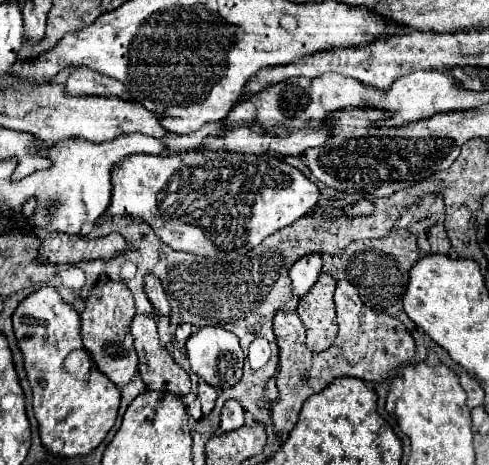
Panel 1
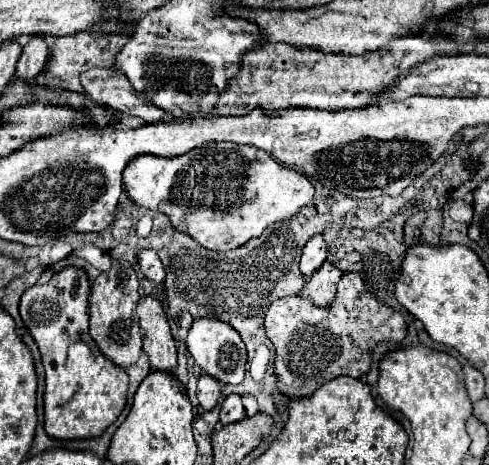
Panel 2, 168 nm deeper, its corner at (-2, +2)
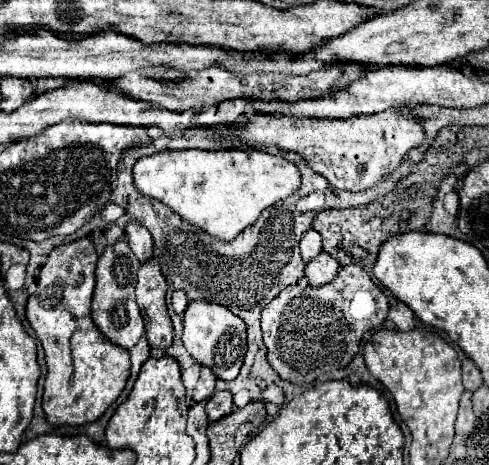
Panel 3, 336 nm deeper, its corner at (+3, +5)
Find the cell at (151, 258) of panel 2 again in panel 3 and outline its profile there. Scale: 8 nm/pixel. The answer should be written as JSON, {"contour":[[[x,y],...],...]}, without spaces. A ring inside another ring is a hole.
{"contour":[[[130,222],[126,226],[126,236],[128,236],[128,244],[132,248],[132,252],[136,254],[136,258],[144,264],[152,258],[152,236],[150,232],[138,224],[138,222]]]}

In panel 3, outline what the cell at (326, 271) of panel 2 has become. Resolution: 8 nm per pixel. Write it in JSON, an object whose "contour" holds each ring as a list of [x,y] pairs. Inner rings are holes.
{"contour":[[[320,252],[312,262],[306,264],[308,284],[314,288],[330,284],[334,280],[338,268],[340,268],[340,264],[328,252]]]}

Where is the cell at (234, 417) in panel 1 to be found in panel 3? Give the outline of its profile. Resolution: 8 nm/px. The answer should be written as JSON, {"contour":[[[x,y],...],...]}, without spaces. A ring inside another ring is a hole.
{"contour":[[[228,390],[216,392],[216,394],[208,400],[208,404],[206,404],[206,412],[208,412],[210,422],[220,420],[222,416],[230,414],[232,410],[234,410],[234,402],[232,402],[232,394],[230,394]]]}

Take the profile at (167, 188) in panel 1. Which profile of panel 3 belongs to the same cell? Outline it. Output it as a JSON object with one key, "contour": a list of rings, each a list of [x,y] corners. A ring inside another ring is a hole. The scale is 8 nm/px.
{"contour":[[[256,148],[246,150],[164,150],[152,156],[144,156],[134,164],[134,188],[150,198],[160,200],[170,206],[182,220],[196,224],[202,232],[210,234],[216,240],[230,242],[244,228],[252,226],[260,212],[268,206],[274,206],[278,200],[292,196],[300,188],[298,168],[284,160],[282,156],[272,156]]]}

